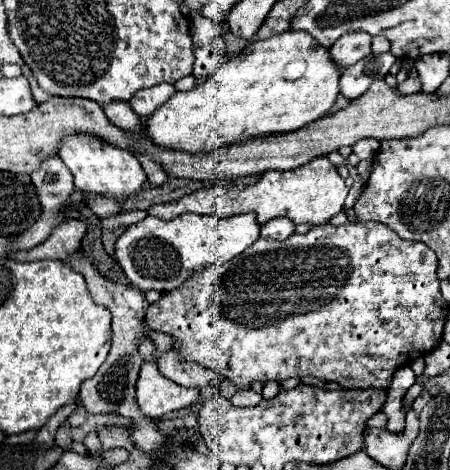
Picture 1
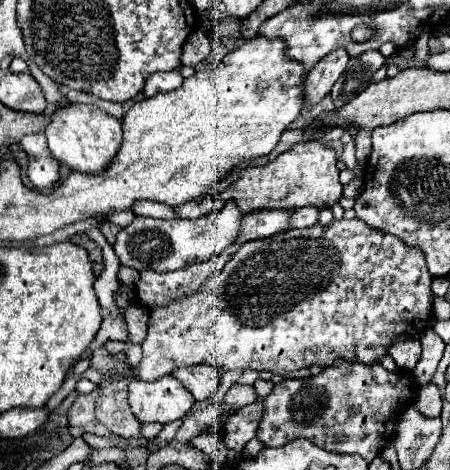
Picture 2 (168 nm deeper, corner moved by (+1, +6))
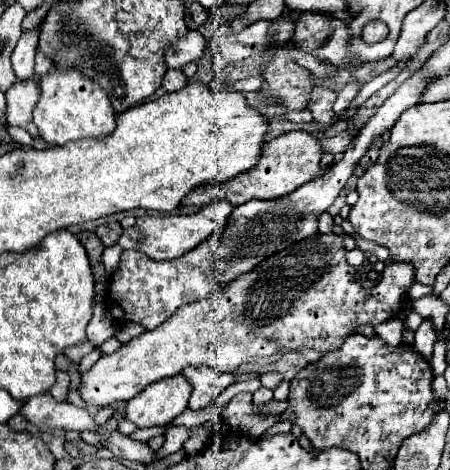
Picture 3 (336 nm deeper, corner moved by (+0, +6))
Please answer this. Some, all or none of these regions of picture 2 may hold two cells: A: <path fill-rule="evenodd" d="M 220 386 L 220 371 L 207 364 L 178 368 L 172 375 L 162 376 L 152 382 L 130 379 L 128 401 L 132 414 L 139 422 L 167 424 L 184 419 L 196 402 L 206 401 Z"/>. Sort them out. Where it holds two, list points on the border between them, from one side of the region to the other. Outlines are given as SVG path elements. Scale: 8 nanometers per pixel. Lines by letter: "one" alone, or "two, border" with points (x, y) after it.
A: two, border (172, 375), (182, 383), (196, 401)

